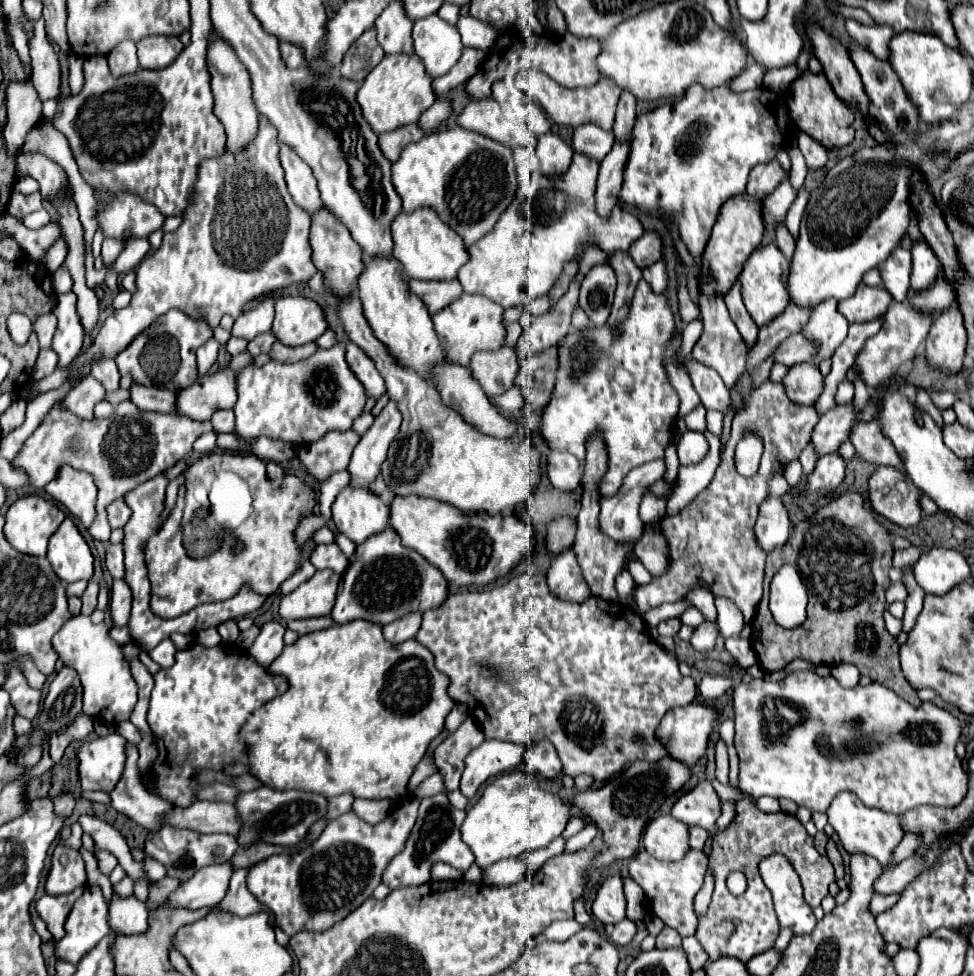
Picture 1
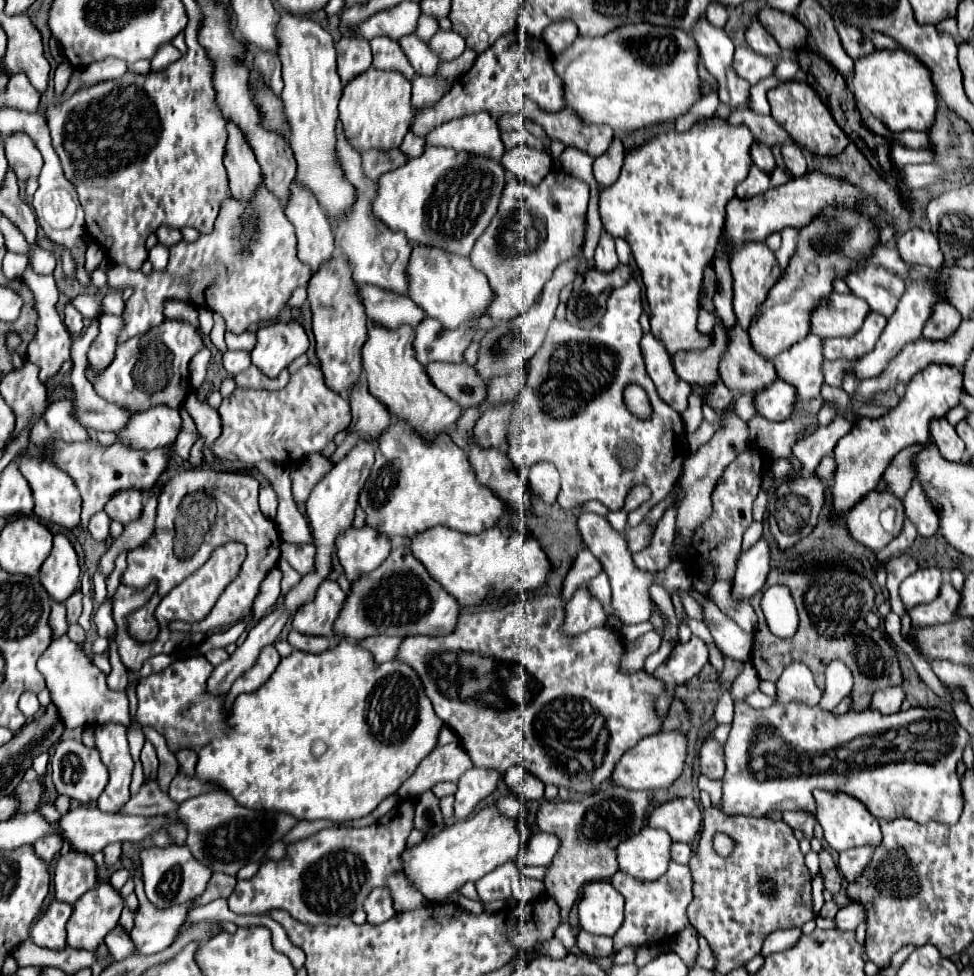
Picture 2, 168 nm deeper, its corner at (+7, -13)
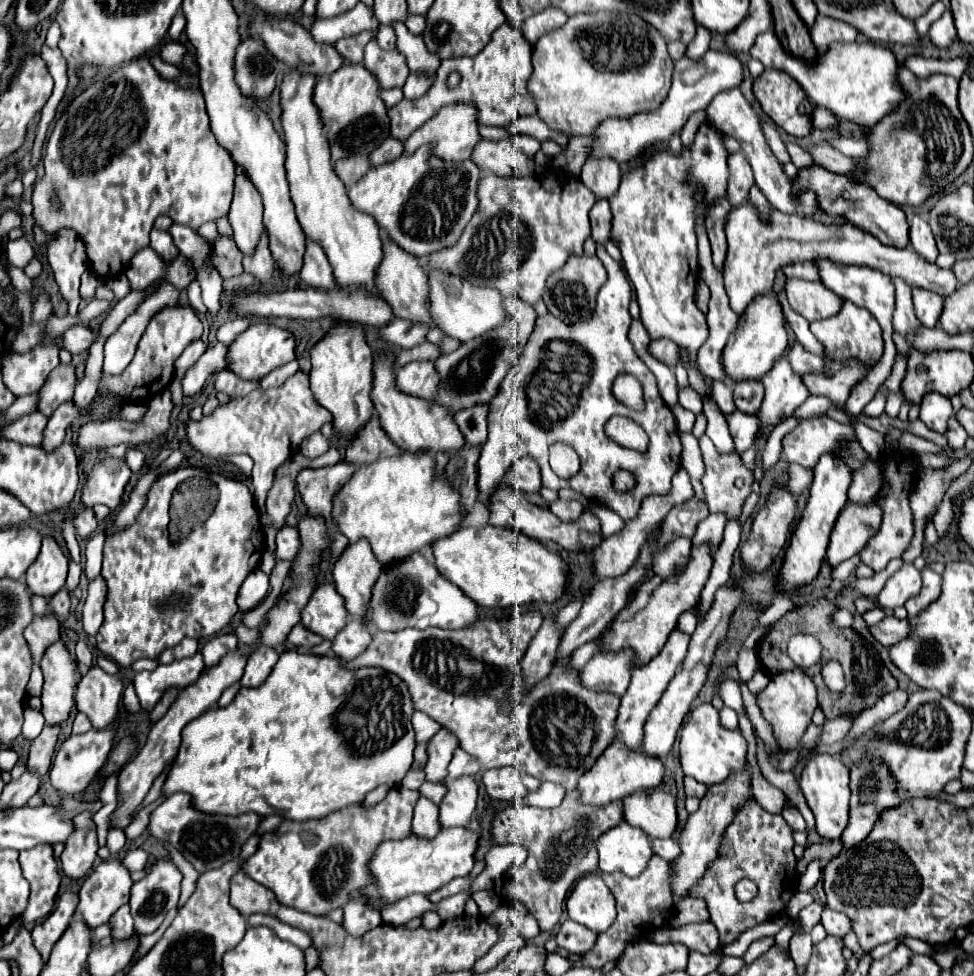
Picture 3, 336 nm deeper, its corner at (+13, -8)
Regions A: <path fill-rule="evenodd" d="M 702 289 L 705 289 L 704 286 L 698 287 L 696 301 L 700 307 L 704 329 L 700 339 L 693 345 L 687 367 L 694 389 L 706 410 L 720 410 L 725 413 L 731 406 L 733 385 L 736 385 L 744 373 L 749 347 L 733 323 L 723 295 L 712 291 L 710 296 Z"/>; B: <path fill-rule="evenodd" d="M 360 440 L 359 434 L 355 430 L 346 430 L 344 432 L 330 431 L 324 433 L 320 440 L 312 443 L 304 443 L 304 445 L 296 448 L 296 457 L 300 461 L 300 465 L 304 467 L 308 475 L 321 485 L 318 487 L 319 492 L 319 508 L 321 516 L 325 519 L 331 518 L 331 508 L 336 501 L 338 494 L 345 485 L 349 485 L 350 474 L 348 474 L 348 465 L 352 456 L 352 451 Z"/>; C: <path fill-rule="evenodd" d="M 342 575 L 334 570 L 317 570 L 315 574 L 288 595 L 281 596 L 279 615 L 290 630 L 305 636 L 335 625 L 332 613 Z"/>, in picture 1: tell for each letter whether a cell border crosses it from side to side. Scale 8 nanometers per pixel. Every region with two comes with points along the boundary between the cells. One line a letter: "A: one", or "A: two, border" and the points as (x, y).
A: two, border (690, 358), (711, 367), (731, 389)
B: two, border (346, 471), (340, 470), (335, 472), (321, 483)
C: two, border (331, 615), (289, 619), (284, 622)

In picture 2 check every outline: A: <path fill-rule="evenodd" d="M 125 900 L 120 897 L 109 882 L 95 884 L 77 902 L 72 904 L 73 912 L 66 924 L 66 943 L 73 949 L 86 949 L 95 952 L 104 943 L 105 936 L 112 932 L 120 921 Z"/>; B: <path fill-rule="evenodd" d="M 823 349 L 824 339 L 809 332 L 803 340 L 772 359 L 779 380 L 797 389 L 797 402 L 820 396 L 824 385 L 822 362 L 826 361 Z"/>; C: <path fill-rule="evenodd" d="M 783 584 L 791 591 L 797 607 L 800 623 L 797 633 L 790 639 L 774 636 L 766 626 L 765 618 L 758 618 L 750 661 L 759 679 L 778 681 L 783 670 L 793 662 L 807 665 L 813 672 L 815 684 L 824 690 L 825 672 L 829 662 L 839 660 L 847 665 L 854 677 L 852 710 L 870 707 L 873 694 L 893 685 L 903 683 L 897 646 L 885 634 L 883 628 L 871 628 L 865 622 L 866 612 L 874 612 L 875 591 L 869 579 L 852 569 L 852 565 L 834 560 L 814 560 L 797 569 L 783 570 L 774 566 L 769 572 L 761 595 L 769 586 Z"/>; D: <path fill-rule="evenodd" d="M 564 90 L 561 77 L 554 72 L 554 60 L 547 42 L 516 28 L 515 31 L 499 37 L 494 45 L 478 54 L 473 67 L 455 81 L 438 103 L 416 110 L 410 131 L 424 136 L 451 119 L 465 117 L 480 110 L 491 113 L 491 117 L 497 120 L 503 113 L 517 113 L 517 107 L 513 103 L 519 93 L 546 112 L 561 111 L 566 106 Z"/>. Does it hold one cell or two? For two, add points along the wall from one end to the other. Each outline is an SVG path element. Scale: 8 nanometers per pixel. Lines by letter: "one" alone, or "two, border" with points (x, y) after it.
A: one
B: one
C: one
D: one

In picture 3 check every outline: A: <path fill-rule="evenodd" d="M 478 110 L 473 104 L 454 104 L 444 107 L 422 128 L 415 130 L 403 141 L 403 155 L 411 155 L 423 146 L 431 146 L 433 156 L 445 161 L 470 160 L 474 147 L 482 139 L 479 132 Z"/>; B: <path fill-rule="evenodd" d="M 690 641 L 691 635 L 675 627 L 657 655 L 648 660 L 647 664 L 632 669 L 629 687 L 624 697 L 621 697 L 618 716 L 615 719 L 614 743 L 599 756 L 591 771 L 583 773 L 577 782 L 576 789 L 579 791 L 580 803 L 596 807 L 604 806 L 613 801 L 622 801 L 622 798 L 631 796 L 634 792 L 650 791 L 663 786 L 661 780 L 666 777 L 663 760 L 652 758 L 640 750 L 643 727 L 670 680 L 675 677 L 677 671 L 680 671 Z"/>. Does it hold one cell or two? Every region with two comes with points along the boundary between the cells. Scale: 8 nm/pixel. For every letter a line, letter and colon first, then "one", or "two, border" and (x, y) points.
A: one
B: two, border (614, 743), (620, 742), (628, 750), (639, 749)

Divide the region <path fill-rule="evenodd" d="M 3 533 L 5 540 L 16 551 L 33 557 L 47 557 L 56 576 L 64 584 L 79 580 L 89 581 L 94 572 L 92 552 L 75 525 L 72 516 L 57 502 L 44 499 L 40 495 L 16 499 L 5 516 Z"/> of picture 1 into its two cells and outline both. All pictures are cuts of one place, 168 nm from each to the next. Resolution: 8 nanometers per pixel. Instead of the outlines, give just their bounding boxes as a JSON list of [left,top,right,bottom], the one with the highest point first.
[[3,494,67,557],[47,515,94,584]]

